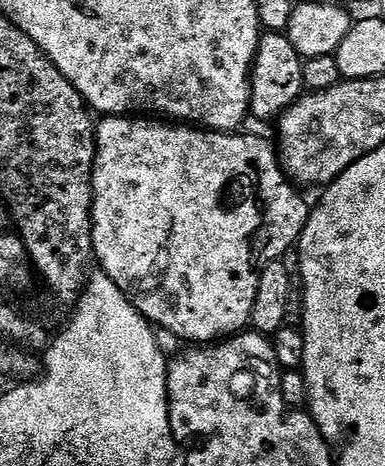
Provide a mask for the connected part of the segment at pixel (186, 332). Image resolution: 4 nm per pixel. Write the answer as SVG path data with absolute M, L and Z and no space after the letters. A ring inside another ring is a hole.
M127 114L124 116L108 116L103 115L97 121L96 131L94 133L94 177L90 185L94 191L94 205L90 208L90 221L92 222L92 242L94 243L93 259L96 261L97 267L105 272L108 278L112 278L112 282L116 282L116 286L120 286L120 290L128 297L131 302L136 306L136 310L141 314L144 319L149 320L151 325L163 328L166 332L171 332L174 336L179 336L180 339L186 340L182 342L189 342L194 346L205 346L211 342L217 342L223 338L229 338L245 329L250 324L250 315L252 314L252 306L256 302L256 290L260 282L260 274L264 270L264 266L268 266L273 260L282 260L285 257L285 252L295 247L302 232L306 229L306 223L312 211L311 205L306 205L306 200L301 196L299 189L295 187L289 176L283 170L279 157L276 155L275 149L270 148L258 136L242 136L243 134L235 134L232 132L211 132L203 130L198 126L183 126L178 122L163 122L158 118L135 118L133 115ZM235 180L236 183L242 184L242 201L235 206L231 212L225 212L222 209L222 191Z

